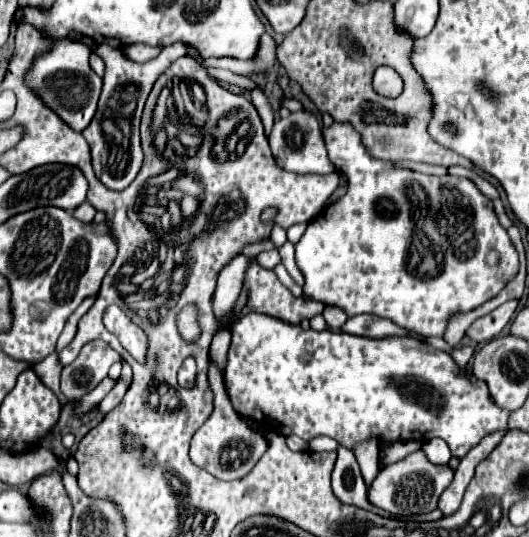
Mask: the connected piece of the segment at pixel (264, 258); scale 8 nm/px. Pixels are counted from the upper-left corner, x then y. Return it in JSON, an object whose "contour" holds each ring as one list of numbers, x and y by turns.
{"contour":[[269,250,269,252,261,252,261,254,257,256,257,260,259,260,259,264,261,264,263,268,275,268,275,266,281,262,281,256,279,256,277,250]]}

